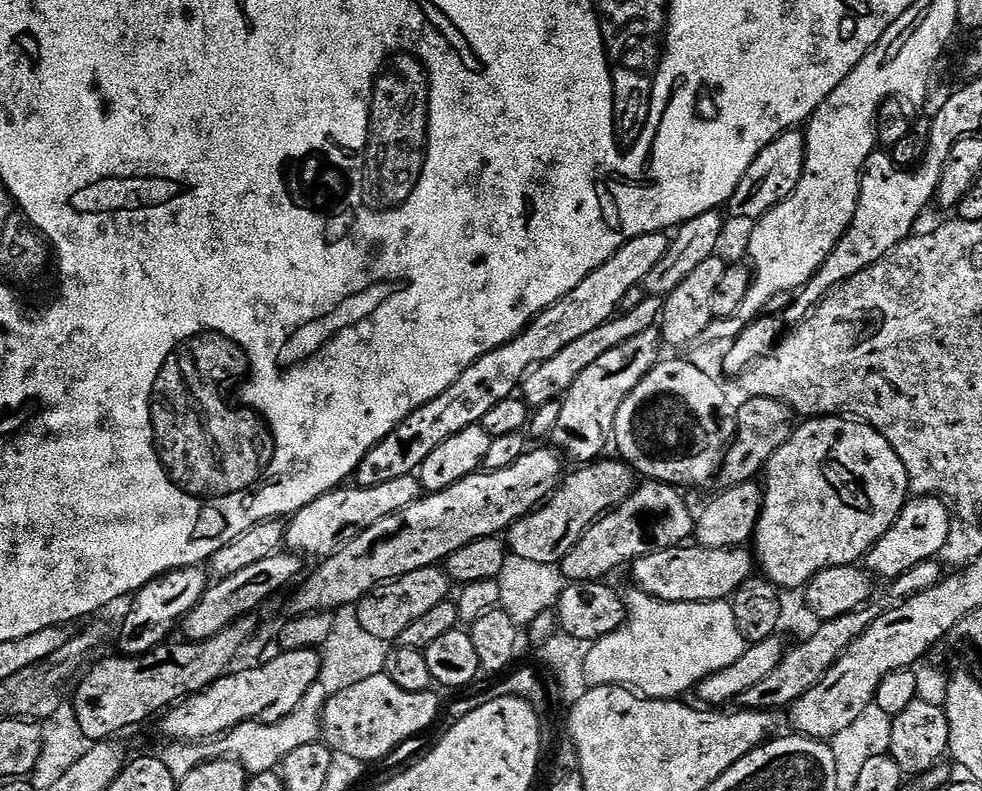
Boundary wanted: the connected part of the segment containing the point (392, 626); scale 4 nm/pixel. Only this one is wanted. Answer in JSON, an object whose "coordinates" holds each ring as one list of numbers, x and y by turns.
{"coordinates":[[433,566,414,570,397,580,390,580,386,584,379,584,374,590,364,595,359,604,355,605,358,621,367,633,383,641,399,641,402,630,406,630,422,618,422,614,430,614,438,602,449,599,450,581,448,573,443,567]]}

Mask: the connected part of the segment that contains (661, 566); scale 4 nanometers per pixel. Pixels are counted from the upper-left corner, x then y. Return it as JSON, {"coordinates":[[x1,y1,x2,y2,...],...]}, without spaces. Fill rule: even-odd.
{"coordinates":[[681,546,646,554,632,561,630,571,636,583,633,585,661,604,709,604,715,600,727,601,754,576,754,556,744,548]]}

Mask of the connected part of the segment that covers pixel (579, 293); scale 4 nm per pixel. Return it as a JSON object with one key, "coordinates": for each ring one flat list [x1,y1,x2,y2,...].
{"coordinates":[[668,232,642,234,626,242,626,246,617,250,601,268,578,282,570,294,549,306,546,311,538,313,523,332,474,361,441,396,414,410,389,436,374,445,356,467,355,483,361,488,382,486,382,482,390,482,393,478,419,473,422,462,426,462,427,456,442,446,446,438,458,434,458,430,466,430,466,426,479,424,493,406,498,406,498,402,513,399,515,392,512,391,515,388,517,391,523,385,525,376,533,368,554,358,558,350,566,350,570,342,590,334,590,330,598,330,598,326,617,315,621,311,622,298,626,298,626,293,632,288,643,285,646,274,658,266,669,243]]}

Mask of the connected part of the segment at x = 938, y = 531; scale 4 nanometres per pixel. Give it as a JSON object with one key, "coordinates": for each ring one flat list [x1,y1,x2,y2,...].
{"coordinates":[[917,496,909,499,900,512,900,517,882,534,882,538,870,549,866,568,873,577,893,582,920,563,935,561,950,535,953,513,939,496]]}

